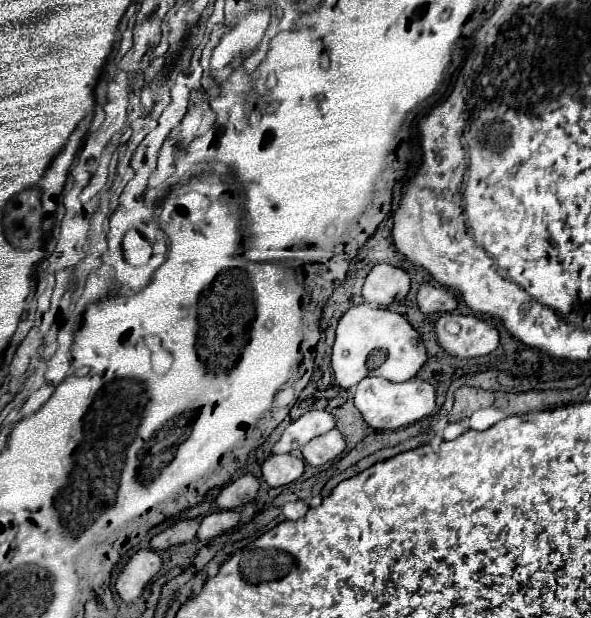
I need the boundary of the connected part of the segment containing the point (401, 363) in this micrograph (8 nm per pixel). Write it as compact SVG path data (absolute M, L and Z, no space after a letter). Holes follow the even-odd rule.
M359 304L347 310L337 326L337 338L333 346L331 366L335 380L341 388L355 388L365 374L377 374L391 382L407 382L423 368L427 362L427 348L419 332L409 324L409 320L387 308L373 308L369 304ZM375 350L385 350L387 358L381 364L371 364L369 356Z

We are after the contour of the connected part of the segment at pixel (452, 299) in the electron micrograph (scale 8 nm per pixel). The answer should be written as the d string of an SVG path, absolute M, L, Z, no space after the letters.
M431 284L419 288L417 302L425 314L435 314L435 312L443 314L443 312L453 312L457 308L457 296L451 290Z

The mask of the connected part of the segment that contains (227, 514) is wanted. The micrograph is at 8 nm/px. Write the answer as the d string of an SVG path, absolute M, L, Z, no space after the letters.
M223 510L223 512L217 512L217 514L209 514L201 520L197 538L201 542L209 542L209 540L229 532L231 528L235 528L239 524L239 520L241 520L239 512L235 512L235 510Z

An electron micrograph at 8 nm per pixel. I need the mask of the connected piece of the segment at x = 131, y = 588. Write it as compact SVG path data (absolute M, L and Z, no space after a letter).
M153 550L135 552L129 558L129 562L125 564L125 568L119 574L117 584L115 584L121 600L135 602L143 594L147 582L151 582L157 576L161 566L163 566L163 560L159 558L157 552L153 552Z

